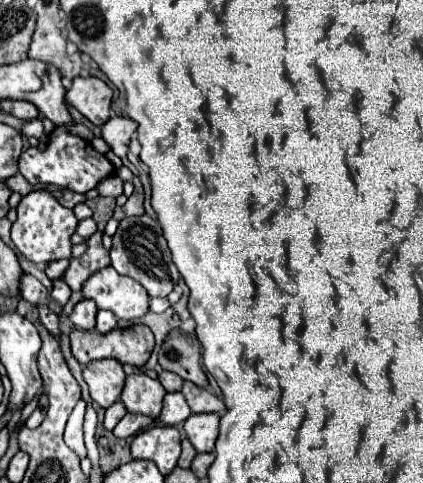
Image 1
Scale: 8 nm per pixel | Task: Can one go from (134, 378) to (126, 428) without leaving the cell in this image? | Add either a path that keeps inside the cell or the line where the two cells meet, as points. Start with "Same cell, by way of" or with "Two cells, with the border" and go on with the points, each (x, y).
Two cells, with the border (128, 412), (132, 414), (141, 414), (149, 416), (150, 418), (153, 418), (156, 422)

